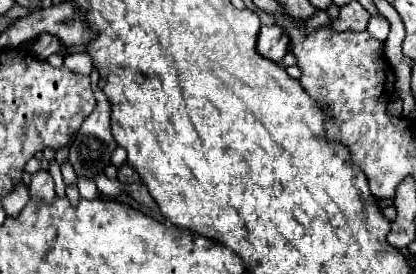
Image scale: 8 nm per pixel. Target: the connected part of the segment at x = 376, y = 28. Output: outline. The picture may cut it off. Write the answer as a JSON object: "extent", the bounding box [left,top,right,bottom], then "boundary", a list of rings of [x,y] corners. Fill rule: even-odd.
{"extent":[368,16,390,40],"boundary":[[[374,16],[374,20],[368,22],[368,32],[378,38],[378,40],[386,40],[388,38],[388,32],[390,32],[390,22],[382,16]]]}

